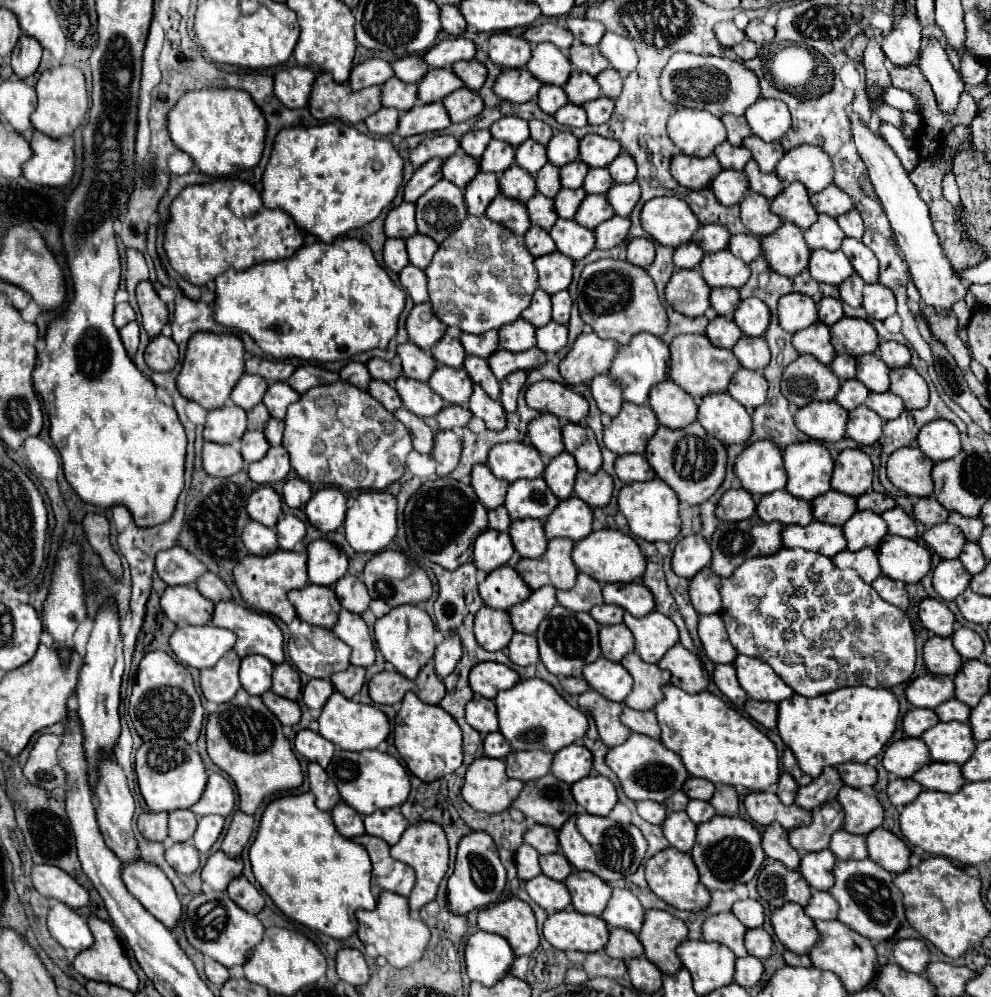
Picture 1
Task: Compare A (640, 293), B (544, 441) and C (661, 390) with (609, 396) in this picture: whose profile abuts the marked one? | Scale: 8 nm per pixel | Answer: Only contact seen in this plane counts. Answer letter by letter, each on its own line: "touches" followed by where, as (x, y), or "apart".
A: apart
B: apart
C: apart

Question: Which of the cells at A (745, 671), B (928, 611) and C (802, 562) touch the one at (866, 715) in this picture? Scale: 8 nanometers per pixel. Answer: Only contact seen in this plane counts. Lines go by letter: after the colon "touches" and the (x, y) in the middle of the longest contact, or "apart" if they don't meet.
A: touches (785, 698)
B: apart
C: touches (840, 688)

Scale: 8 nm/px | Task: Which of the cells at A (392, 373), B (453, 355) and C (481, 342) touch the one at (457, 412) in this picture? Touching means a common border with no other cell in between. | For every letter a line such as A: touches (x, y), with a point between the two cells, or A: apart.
A: apart
B: apart
C: apart

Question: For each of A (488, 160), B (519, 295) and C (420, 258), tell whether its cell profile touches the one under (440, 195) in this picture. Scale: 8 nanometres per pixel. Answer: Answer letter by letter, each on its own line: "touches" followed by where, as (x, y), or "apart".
A: apart
B: touches (455, 229)
C: touches (429, 236)

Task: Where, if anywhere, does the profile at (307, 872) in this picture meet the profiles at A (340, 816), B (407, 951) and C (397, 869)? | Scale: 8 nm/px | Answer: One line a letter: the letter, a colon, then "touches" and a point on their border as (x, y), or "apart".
A: touches (337, 829)
B: touches (363, 909)
C: touches (370, 865)

